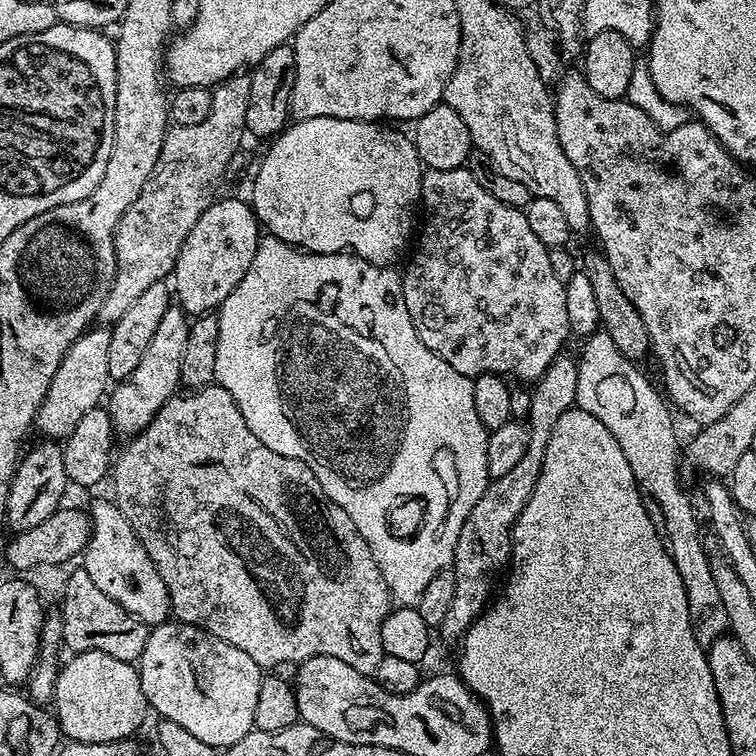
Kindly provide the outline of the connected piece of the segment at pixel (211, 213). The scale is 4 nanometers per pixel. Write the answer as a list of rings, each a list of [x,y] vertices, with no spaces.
[[[213,199],[198,222],[194,222],[194,230],[186,234],[186,242],[182,242],[182,250],[176,259],[174,296],[179,307],[192,318],[215,313],[226,298],[230,298],[234,286],[238,286],[246,270],[250,270],[254,250],[258,250],[262,235],[262,225],[247,199],[220,199]]]

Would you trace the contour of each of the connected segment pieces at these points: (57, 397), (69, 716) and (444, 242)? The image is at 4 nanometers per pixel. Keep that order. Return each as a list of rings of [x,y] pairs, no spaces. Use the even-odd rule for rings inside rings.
[[[93,326],[83,332],[66,350],[54,374],[54,382],[50,382],[50,390],[46,392],[46,398],[36,415],[34,428],[37,433],[41,432],[41,437],[63,442],[72,433],[74,426],[78,426],[80,419],[105,399],[110,388],[108,375],[111,333],[111,327]]]
[[[77,652],[58,673],[54,715],[68,740],[114,742],[135,737],[149,712],[135,663],[110,658],[110,654],[101,652]]]
[[[467,166],[455,168],[454,170],[434,170],[427,169],[422,178],[420,187],[420,204],[424,208],[424,225],[419,225],[418,239],[411,249],[412,257],[408,260],[408,269],[403,269],[402,294],[406,298],[406,310],[410,310],[410,318],[414,322],[414,330],[418,330],[418,338],[442,362],[454,366],[458,374],[463,376],[478,377],[487,372],[493,372],[505,378],[511,378],[516,382],[534,382],[554,362],[554,358],[561,355],[564,343],[570,340],[570,329],[568,319],[566,318],[566,290],[564,289],[564,280],[562,276],[556,273],[556,268],[552,265],[553,253],[543,244],[538,242],[534,230],[530,230],[530,222],[526,222],[523,211],[518,208],[506,206],[506,202],[498,202],[498,198],[493,198],[489,192],[482,187],[474,174],[470,174]]]

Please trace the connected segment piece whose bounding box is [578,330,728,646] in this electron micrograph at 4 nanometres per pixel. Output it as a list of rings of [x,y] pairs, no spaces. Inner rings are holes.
[[[597,330],[583,341],[584,349],[578,352],[580,365],[580,390],[578,393],[578,407],[586,410],[586,414],[594,414],[610,434],[614,434],[614,442],[622,446],[622,454],[626,454],[626,462],[630,462],[630,470],[634,474],[640,491],[644,496],[654,498],[666,518],[666,532],[664,539],[670,558],[682,578],[682,586],[686,586],[686,606],[690,610],[690,622],[694,630],[694,638],[702,645],[710,645],[719,636],[728,632],[728,619],[726,618],[726,606],[722,606],[722,598],[718,595],[718,586],[714,583],[712,574],[713,563],[704,554],[704,546],[700,542],[700,526],[696,522],[696,512],[688,501],[688,496],[680,492],[680,466],[676,459],[681,459],[681,445],[676,445],[676,424],[672,421],[673,409],[669,401],[662,395],[661,389],[656,388],[639,372],[637,365],[614,346],[610,334],[603,330]]]

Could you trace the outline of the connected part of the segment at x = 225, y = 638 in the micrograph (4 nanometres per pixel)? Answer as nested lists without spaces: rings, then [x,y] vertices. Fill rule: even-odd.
[[[207,384],[204,388],[189,391],[188,396],[177,394],[171,396],[154,414],[150,426],[146,426],[137,436],[131,437],[124,449],[119,449],[110,473],[110,485],[116,491],[114,502],[118,510],[130,522],[134,534],[138,534],[138,542],[146,546],[146,554],[150,554],[150,562],[162,574],[162,582],[166,582],[166,590],[172,603],[171,615],[181,624],[192,624],[196,628],[206,630],[222,642],[230,642],[230,646],[238,646],[254,658],[254,662],[262,670],[276,670],[279,664],[298,666],[304,660],[315,656],[333,656],[342,658],[346,666],[354,666],[358,674],[375,677],[378,662],[385,656],[382,646],[382,622],[390,611],[388,587],[382,578],[382,570],[378,570],[378,562],[374,562],[374,554],[370,554],[370,546],[358,534],[358,526],[350,522],[350,514],[338,506],[338,502],[330,502],[326,498],[326,490],[322,490],[322,482],[314,478],[314,470],[306,466],[306,462],[298,462],[298,458],[286,458],[286,454],[274,454],[270,446],[265,446],[259,438],[246,426],[246,418],[242,418],[242,410],[238,410],[238,402],[220,384]],[[268,564],[268,588],[260,585],[260,571]]]

